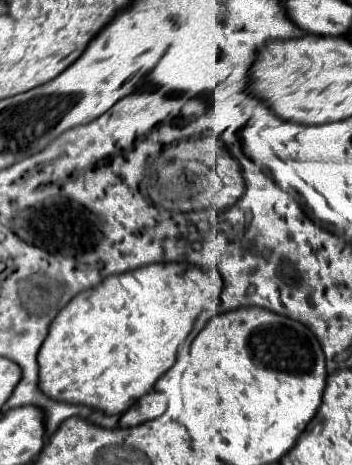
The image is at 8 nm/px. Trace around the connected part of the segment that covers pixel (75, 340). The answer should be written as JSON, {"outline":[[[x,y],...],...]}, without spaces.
{"outline":[[[149,264],[143,268],[137,268],[133,272],[125,272],[125,274],[115,274],[115,276],[107,276],[97,288],[85,290],[81,294],[77,294],[59,314],[57,318],[51,322],[49,334],[39,350],[39,390],[45,392],[45,396],[49,396],[51,400],[57,402],[67,402],[67,404],[81,404],[81,406],[89,406],[93,410],[99,410],[107,416],[117,416],[123,414],[127,408],[131,408],[131,404],[135,404],[135,400],[139,400],[139,396],[145,396],[145,392],[151,392],[155,382],[175,364],[175,356],[179,346],[185,342],[185,338],[189,336],[195,318],[201,314],[201,306],[205,300],[219,296],[221,286],[215,286],[209,276],[195,266],[187,266],[187,264]]]}

